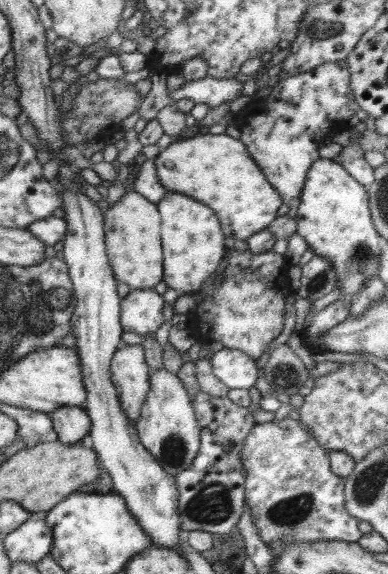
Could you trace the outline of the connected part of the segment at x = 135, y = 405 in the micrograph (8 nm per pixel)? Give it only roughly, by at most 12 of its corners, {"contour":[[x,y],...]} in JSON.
{"contour":[[122,343],[110,375],[121,407],[134,423],[150,389],[141,345]]}

